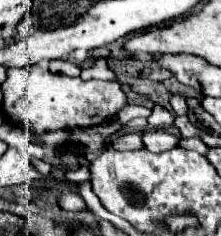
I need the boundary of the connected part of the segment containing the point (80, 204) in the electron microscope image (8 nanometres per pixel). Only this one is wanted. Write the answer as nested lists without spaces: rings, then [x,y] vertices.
[[[60,193],[58,195],[58,205],[66,211],[84,211],[86,209],[86,203],[80,195],[66,195],[66,193]]]

